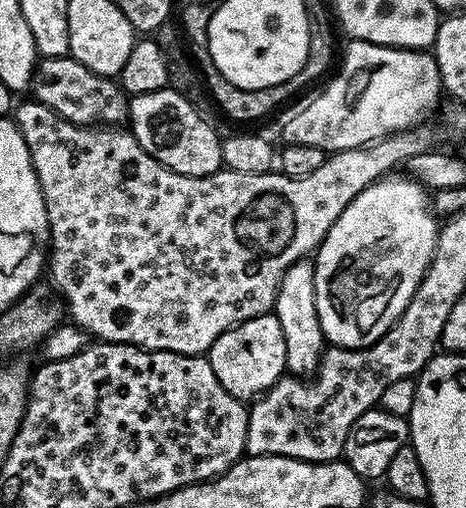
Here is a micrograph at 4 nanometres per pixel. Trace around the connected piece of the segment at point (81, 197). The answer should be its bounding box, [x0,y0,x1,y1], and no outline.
[16,98,435,356]

